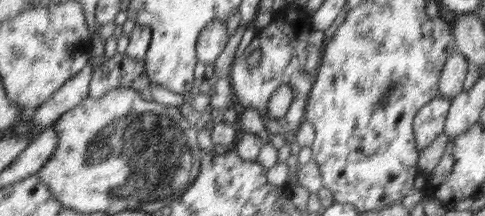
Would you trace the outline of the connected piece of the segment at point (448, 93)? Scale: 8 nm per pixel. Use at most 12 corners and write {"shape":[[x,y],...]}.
{"shape":[[451,53],[440,73],[438,95],[463,91],[469,61]]}

